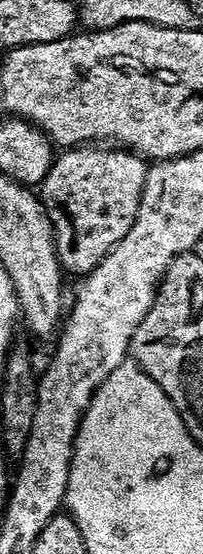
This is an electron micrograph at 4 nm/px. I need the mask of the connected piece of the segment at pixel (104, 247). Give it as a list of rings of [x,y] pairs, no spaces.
[[[69,148],[54,161],[39,187],[45,216],[53,225],[57,259],[66,275],[89,275],[127,236],[145,191],[150,163],[128,153],[100,154],[97,148]]]

